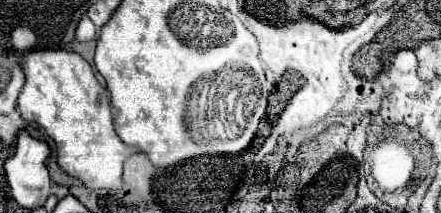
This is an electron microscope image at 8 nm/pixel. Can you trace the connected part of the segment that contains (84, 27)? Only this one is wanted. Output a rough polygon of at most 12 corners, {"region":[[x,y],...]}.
{"region":[[82,16],[76,34],[80,42],[96,38],[96,28],[88,16]]}

